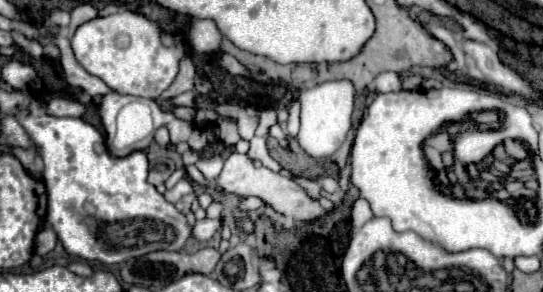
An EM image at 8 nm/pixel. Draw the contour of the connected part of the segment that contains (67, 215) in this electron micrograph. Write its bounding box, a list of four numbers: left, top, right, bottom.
[16,101,192,265]

